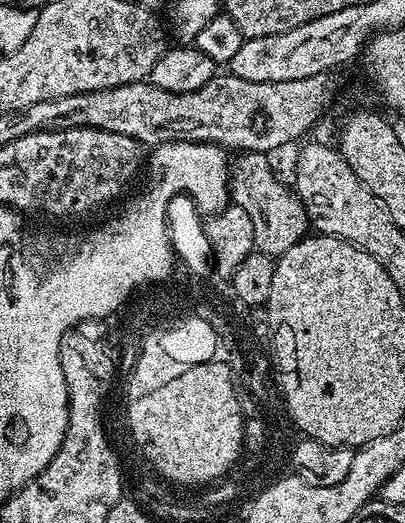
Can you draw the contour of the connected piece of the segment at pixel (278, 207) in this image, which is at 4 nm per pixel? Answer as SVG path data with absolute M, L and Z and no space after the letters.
M245 151L237 154L230 163L228 189L233 204L246 209L250 222L254 224L254 248L273 257L286 253L286 249L294 249L298 241L302 241L310 231L308 214L295 190L288 187L272 172L268 164L269 156L263 151Z

